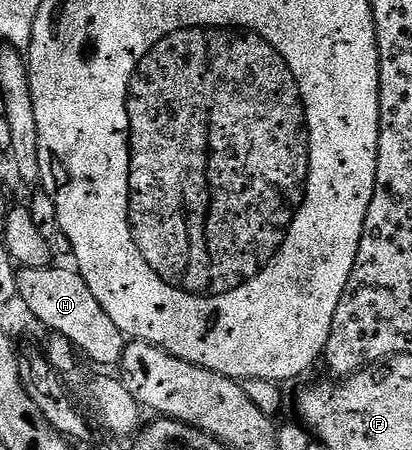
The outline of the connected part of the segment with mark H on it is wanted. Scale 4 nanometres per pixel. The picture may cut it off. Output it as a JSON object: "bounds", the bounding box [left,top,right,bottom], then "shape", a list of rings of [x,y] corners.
{"bounds":[17,265,128,367],"shape":[[[51,265],[48,268],[21,268],[17,271],[17,275],[18,296],[22,297],[31,308],[34,321],[39,327],[47,326],[51,335],[64,336],[73,344],[75,351],[82,353],[83,350],[98,366],[117,367],[121,363],[122,353],[128,339],[120,332],[120,328],[116,328],[116,324],[112,324],[108,312],[104,312],[104,308],[100,308],[100,300],[96,300],[96,296],[92,296],[92,288],[88,288],[88,284],[77,269],[57,270]]]}

